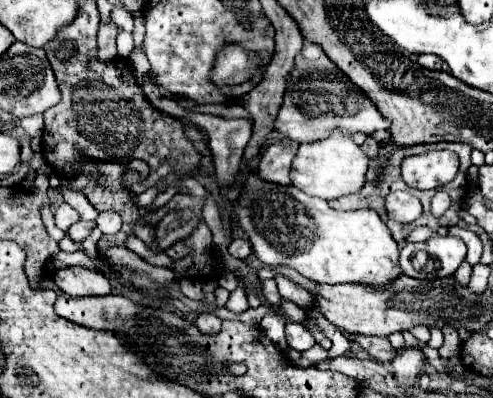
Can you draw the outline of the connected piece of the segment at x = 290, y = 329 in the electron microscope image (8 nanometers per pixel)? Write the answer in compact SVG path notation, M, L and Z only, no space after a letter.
M287 322L285 324L285 334L287 334L287 342L293 350L307 350L309 348L309 330L303 324L297 322Z

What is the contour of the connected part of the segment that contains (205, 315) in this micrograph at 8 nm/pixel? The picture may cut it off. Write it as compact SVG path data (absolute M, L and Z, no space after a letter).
M201 312L195 318L195 326L205 334L215 334L221 328L221 318L217 318L213 312Z

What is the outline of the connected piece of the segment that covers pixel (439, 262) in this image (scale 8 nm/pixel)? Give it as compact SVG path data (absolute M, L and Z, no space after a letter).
M435 236L427 242L407 244L401 250L399 266L405 276L433 280L451 276L465 260L465 244L455 236Z

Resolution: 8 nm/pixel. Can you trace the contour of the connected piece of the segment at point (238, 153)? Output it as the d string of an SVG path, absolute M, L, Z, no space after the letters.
M145 74L145 86L143 86L145 94L149 96L151 102L157 104L157 108L161 108L163 112L171 114L171 116L177 116L185 122L191 122L199 128L205 130L205 136L207 136L207 144L209 144L209 150L211 150L211 156L215 154L215 174L217 174L217 184L219 188L223 186L229 186L233 184L235 176L239 174L239 166L241 166L241 158L243 158L243 150L253 134L253 120L251 118L237 118L237 120L225 120L225 118L219 118L219 116L211 116L211 114L197 114L197 112L191 112L191 110L185 110L183 106L177 104L177 100L173 98L165 98L165 94L161 92L159 86L155 86L149 78L149 74Z

